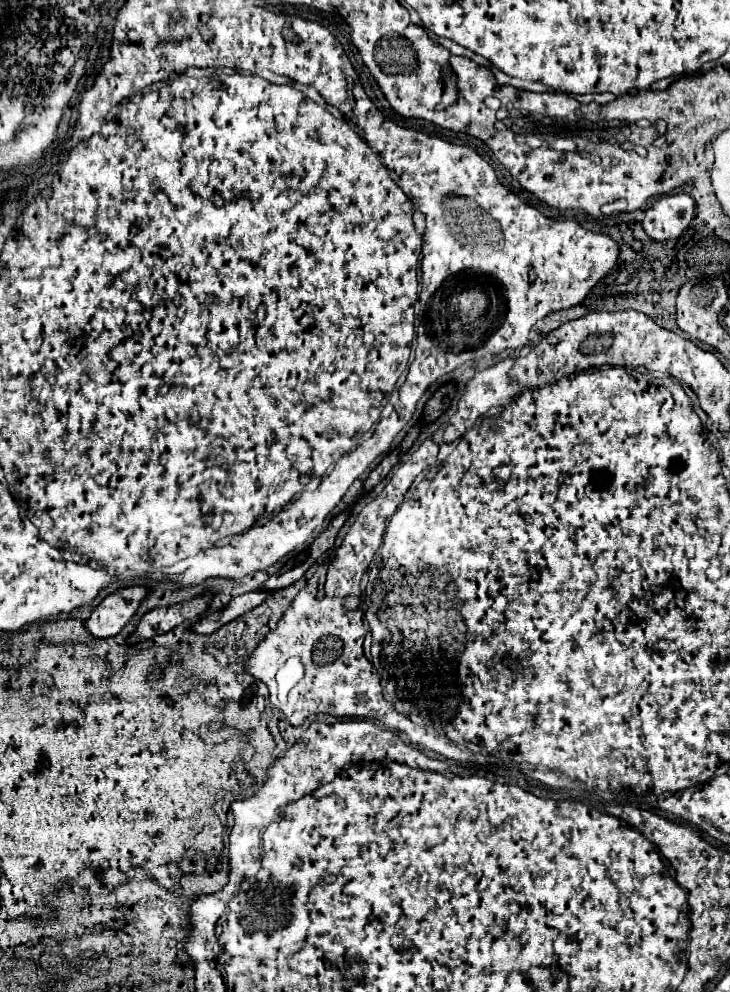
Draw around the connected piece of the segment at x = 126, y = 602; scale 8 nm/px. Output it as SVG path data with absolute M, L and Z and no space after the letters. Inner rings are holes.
M134 585L118 589L108 595L88 617L86 629L94 637L114 637L122 631L122 627L132 619L132 615L140 609L140 603L152 593L150 587Z

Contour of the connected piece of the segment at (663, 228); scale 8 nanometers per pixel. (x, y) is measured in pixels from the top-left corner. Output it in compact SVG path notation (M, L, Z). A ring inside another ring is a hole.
M686 193L668 195L658 199L650 209L646 209L646 217L642 221L644 231L654 241L676 239L690 225L694 217L694 199Z

